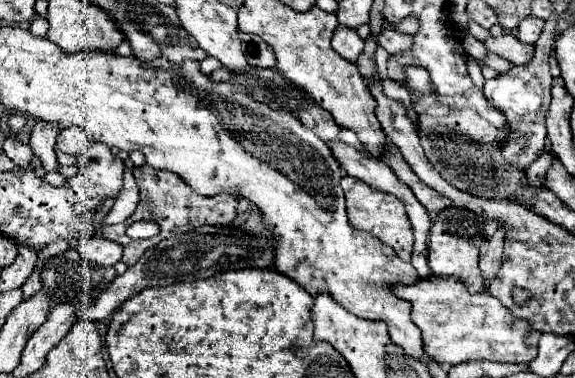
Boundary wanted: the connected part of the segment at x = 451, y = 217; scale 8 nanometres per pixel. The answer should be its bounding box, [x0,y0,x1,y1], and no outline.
[429,207,485,291]

